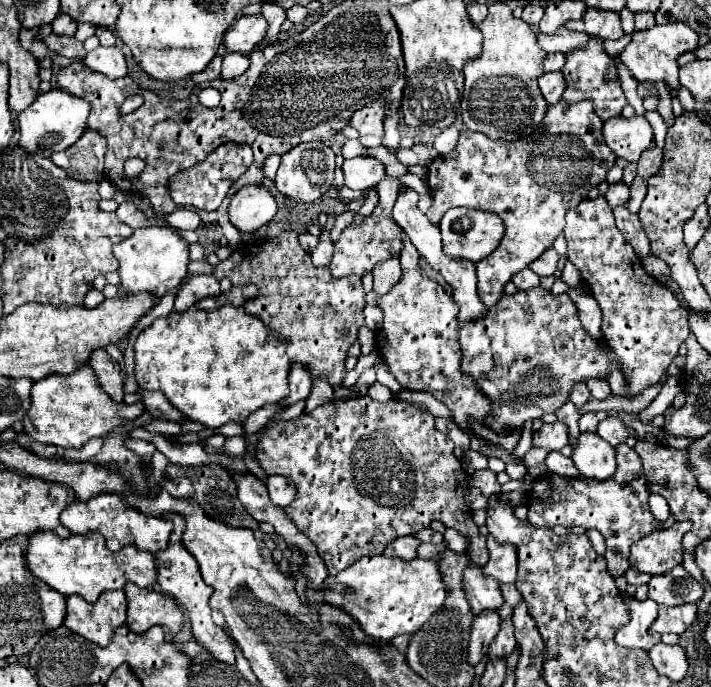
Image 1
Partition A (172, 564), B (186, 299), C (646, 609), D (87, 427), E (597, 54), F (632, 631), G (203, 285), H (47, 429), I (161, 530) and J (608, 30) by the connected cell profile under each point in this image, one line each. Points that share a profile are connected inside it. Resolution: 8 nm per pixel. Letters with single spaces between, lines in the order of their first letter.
A
B G
C F
D H
E
I
J

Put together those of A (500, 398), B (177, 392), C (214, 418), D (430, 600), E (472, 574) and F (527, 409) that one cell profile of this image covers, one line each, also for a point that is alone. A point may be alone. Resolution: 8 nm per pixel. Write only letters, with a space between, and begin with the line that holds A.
A F
B C
D
E

